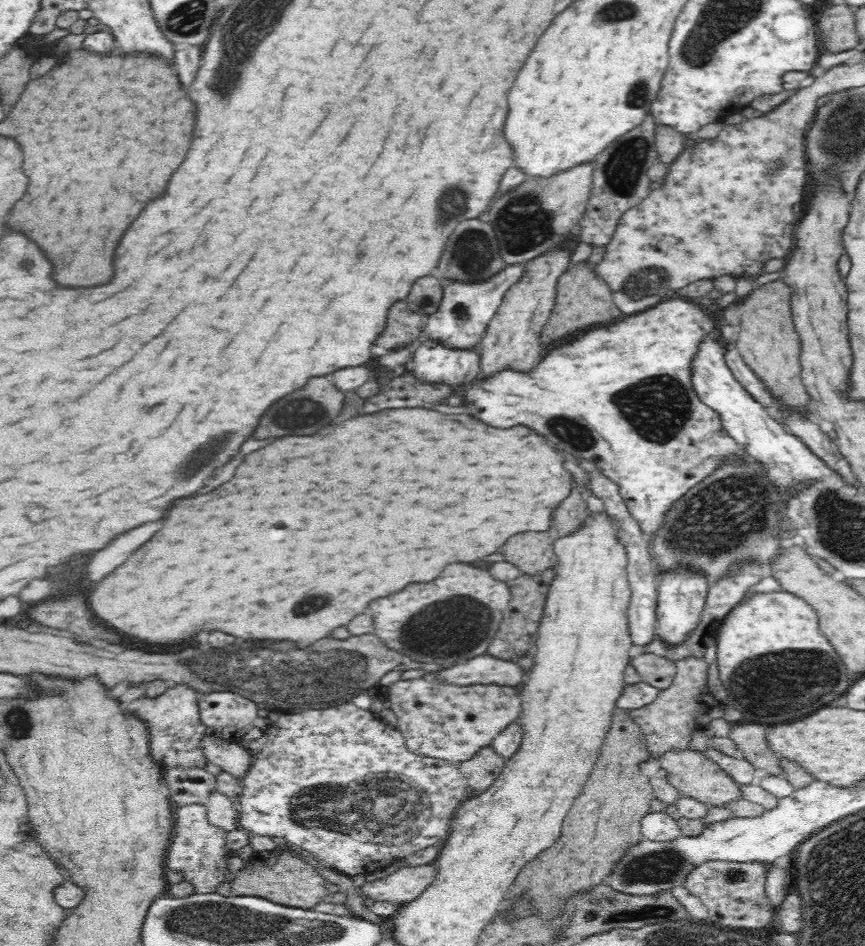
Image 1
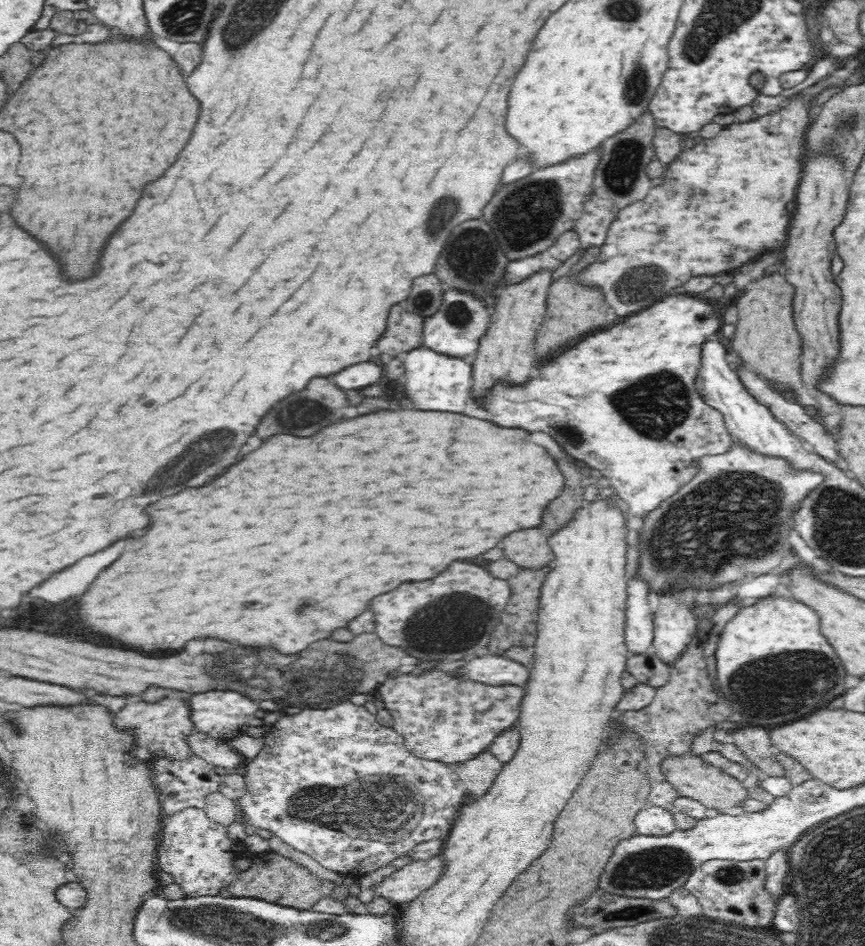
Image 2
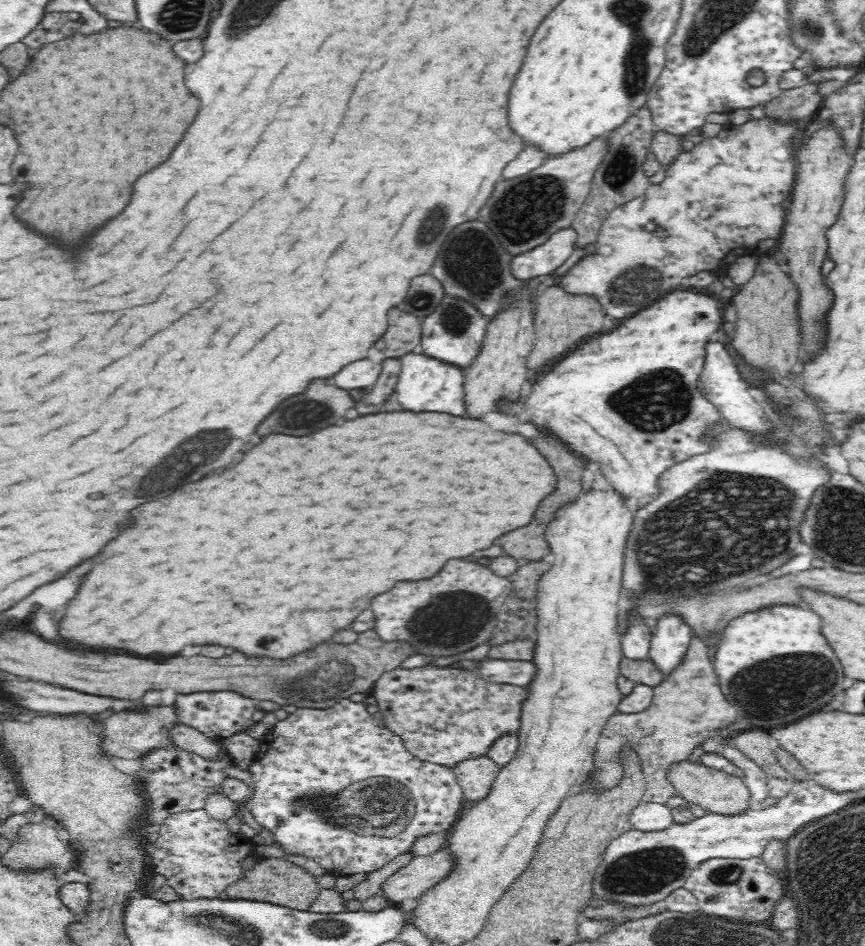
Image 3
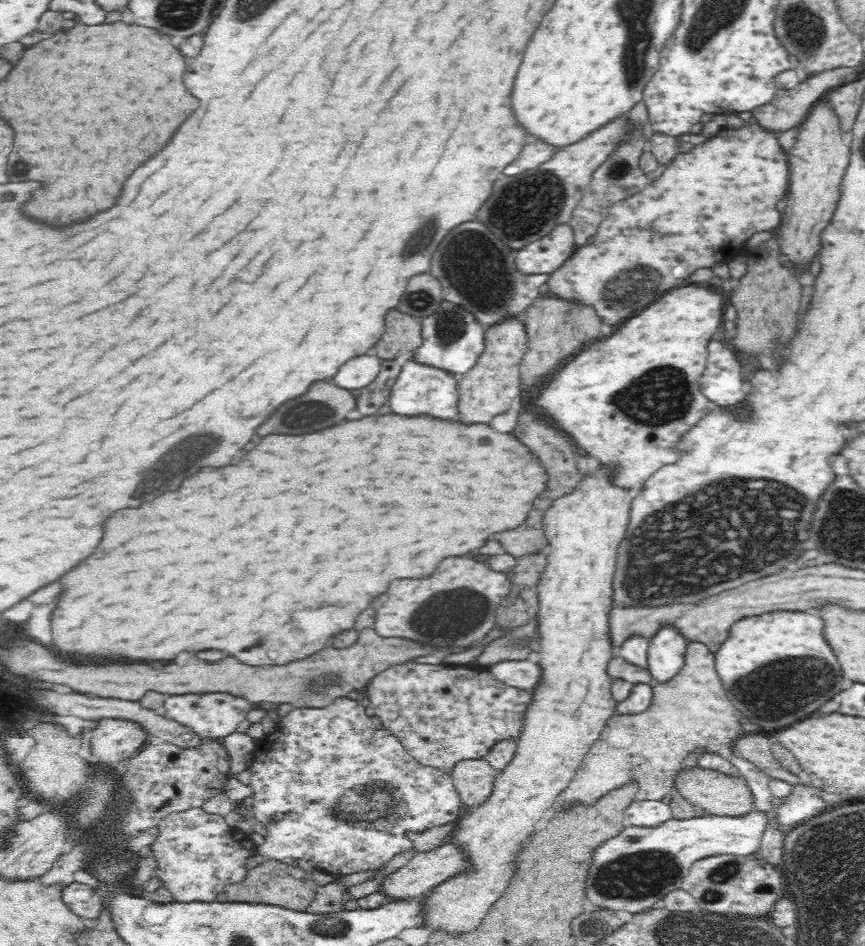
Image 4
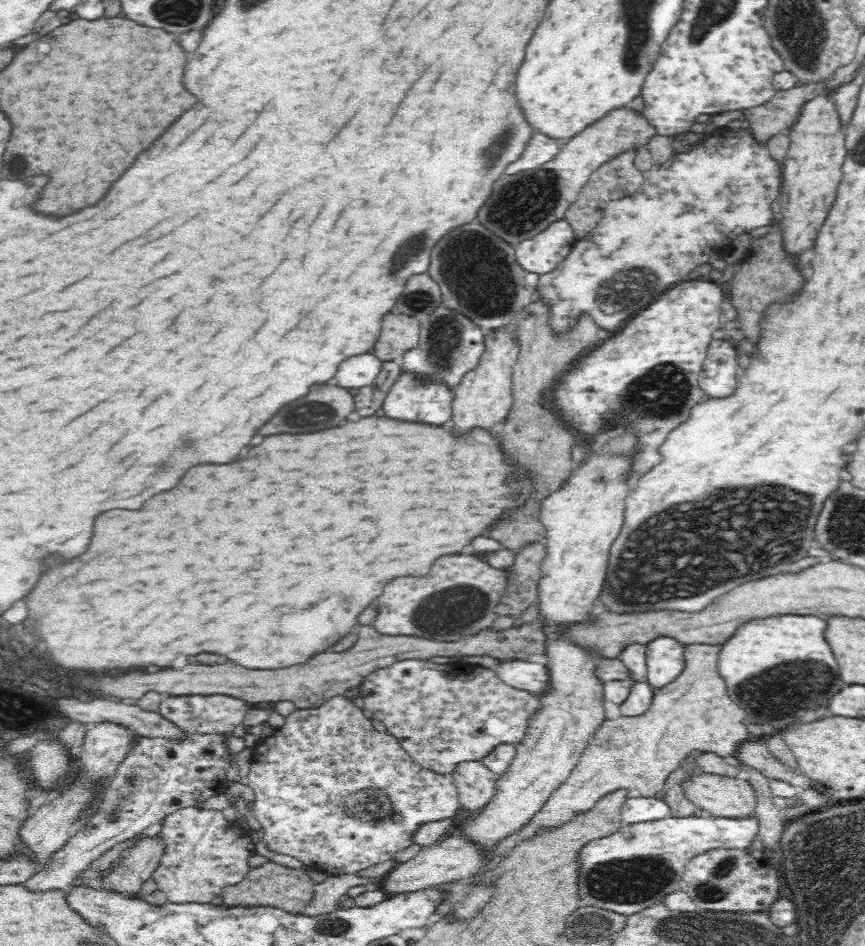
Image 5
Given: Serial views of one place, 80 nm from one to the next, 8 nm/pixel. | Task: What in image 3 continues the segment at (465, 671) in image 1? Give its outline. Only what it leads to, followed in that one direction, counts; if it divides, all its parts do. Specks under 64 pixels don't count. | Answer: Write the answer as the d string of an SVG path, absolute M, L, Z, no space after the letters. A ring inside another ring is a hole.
M484 660L475 670L482 679L522 688L530 686L538 671L532 661L522 660Z

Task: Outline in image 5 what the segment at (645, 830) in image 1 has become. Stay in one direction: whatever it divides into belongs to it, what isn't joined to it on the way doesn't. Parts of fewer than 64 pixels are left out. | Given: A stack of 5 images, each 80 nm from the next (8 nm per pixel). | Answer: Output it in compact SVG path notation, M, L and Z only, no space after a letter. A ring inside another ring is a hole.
M653 796L627 797L620 809L623 824L658 820L671 816L666 801Z

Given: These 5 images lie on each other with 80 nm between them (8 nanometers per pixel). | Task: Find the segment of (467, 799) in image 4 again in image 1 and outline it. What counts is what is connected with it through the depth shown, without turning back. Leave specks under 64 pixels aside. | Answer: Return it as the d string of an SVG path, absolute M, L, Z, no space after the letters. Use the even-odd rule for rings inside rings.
M484 747L476 753L474 758L464 763L456 764L458 771L468 783L468 786L476 792L484 792L498 778L505 766L506 760L496 754L494 749Z

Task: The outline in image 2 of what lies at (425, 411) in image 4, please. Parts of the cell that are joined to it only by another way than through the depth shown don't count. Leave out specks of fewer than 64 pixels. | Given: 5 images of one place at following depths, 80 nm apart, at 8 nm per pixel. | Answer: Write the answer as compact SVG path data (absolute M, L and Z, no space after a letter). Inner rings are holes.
M420 346L402 357L404 367L404 398L416 410L438 410L438 412L454 412L466 414L468 408L468 392L470 392L471 365L470 361L453 359L432 352Z

